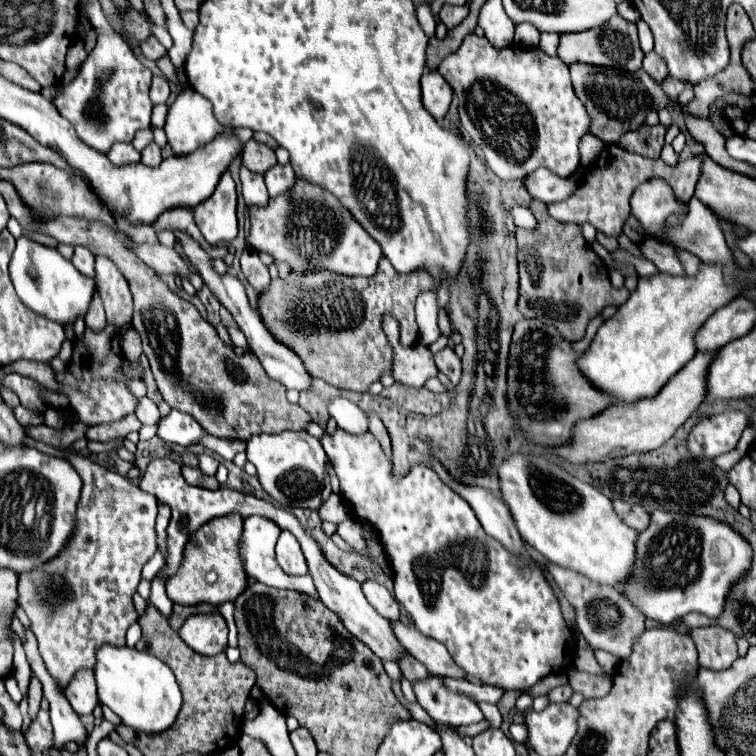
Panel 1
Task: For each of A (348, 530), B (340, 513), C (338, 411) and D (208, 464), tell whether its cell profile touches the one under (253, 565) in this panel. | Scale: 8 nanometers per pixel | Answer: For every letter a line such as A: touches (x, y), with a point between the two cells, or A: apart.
A: apart
B: apart
C: apart
D: apart

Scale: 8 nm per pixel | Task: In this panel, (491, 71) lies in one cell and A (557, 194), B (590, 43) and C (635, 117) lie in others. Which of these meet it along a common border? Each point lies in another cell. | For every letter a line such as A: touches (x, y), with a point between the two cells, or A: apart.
A: touches (551, 171)
B: touches (562, 60)
C: touches (580, 100)

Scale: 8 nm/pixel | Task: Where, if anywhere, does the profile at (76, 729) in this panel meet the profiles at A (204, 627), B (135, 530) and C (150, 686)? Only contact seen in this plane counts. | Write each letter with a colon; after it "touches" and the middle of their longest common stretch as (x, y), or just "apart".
A: apart
B: touches (44, 663)
C: apart

